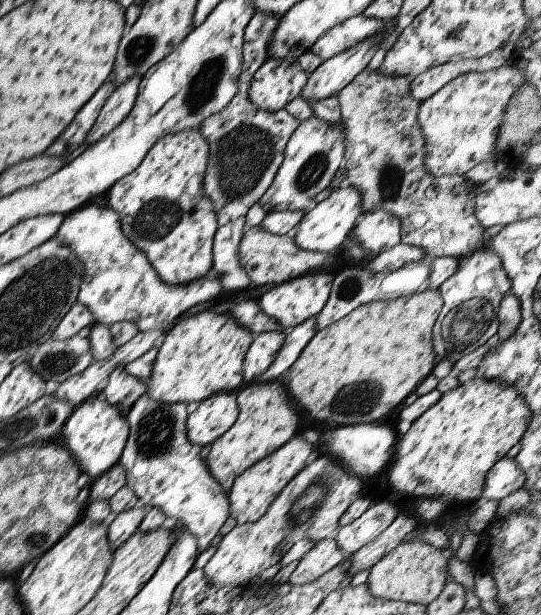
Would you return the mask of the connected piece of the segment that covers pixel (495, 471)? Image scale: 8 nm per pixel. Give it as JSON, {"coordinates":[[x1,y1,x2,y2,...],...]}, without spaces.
{"coordinates":[[505,455,493,466,492,470,489,470,485,478,485,488,483,488,480,502,501,501,524,487,525,480,525,474,515,464,514,458,507,458]]}

